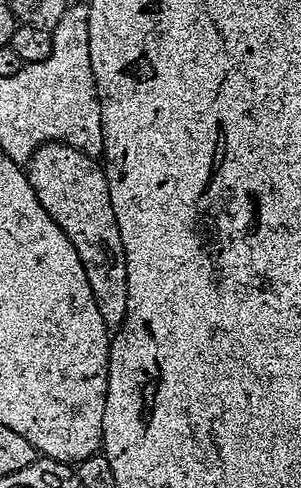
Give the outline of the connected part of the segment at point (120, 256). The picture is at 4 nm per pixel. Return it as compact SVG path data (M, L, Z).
M61 141L45 143L38 148L26 164L26 174L42 209L50 213L58 229L70 237L70 245L78 249L102 321L110 329L120 328L128 308L126 253L122 249L114 205L110 205L108 179L103 166L93 156Z

